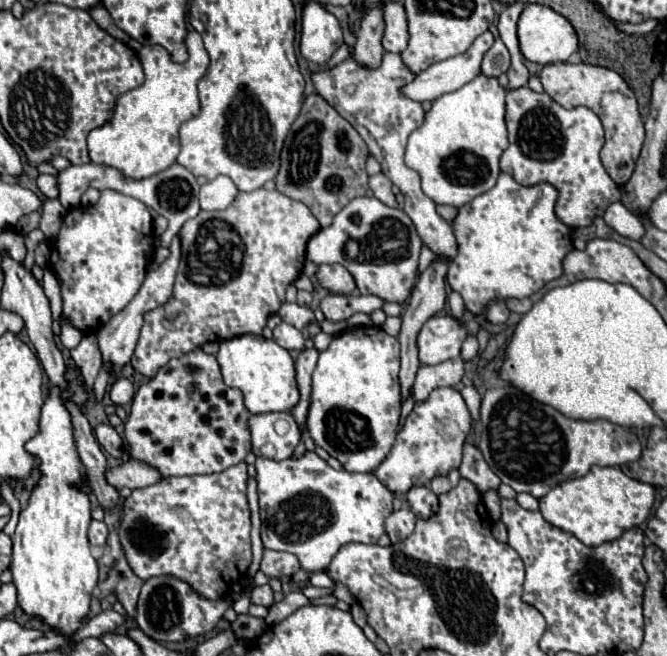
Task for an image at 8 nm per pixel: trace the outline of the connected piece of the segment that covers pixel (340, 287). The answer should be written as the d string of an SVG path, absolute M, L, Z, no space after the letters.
M321 265L317 271L317 279L331 293L349 295L355 289L355 281L343 265Z

